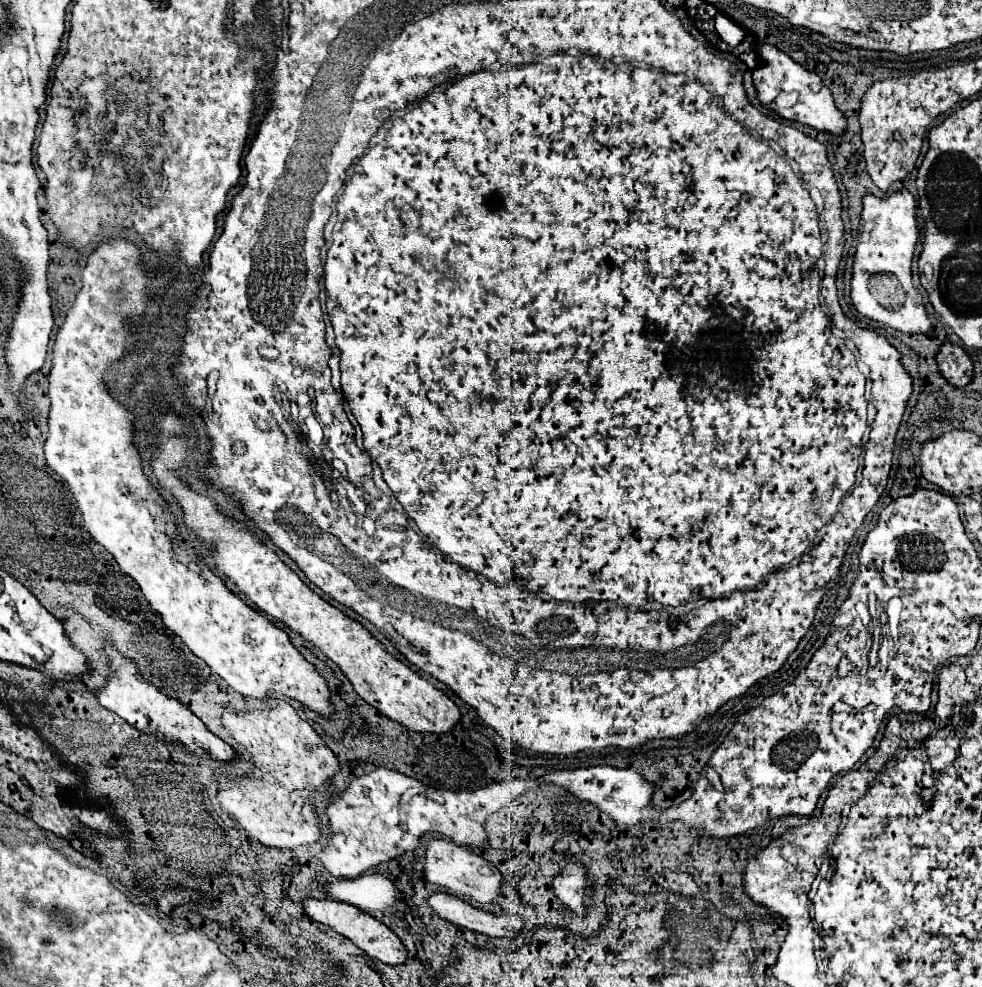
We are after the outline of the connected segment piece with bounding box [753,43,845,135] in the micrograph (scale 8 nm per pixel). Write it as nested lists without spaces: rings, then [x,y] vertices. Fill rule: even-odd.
[[[769,43],[759,45],[759,57],[763,57],[763,65],[759,65],[759,69],[753,71],[753,85],[757,89],[757,99],[763,107],[775,111],[783,119],[805,123],[819,131],[829,131],[835,135],[843,133],[843,129],[845,129],[843,113],[835,107],[831,91],[823,85],[823,81],[817,73],[795,63],[787,53],[779,51],[775,45],[769,45]],[[791,93],[797,95],[795,103],[791,103],[791,99],[787,99]]]

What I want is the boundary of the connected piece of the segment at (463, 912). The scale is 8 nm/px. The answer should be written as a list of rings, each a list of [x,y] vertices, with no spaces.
[[[433,893],[427,897],[427,903],[441,919],[489,937],[515,937],[523,927],[523,919],[519,915],[493,915],[471,907],[463,899],[449,893]]]

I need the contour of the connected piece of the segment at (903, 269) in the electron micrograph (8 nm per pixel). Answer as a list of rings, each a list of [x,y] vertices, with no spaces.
[[[907,189],[895,191],[889,197],[875,197],[873,193],[863,197],[863,211],[857,229],[859,243],[853,257],[851,301],[853,307],[871,321],[905,333],[931,331],[931,321],[911,279],[911,259],[917,237],[915,199]]]

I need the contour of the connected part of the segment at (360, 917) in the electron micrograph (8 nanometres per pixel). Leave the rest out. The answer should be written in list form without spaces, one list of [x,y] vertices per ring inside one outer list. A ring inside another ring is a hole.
[[[305,899],[303,909],[313,921],[319,921],[319,923],[331,927],[333,931],[337,931],[339,935],[351,939],[359,949],[363,949],[373,959],[379,959],[379,961],[383,961],[387,965],[399,965],[407,957],[405,945],[399,941],[399,937],[385,923],[371,917],[369,913],[363,913],[361,909],[357,909],[357,907],[349,905],[349,903],[331,901],[331,899]]]

